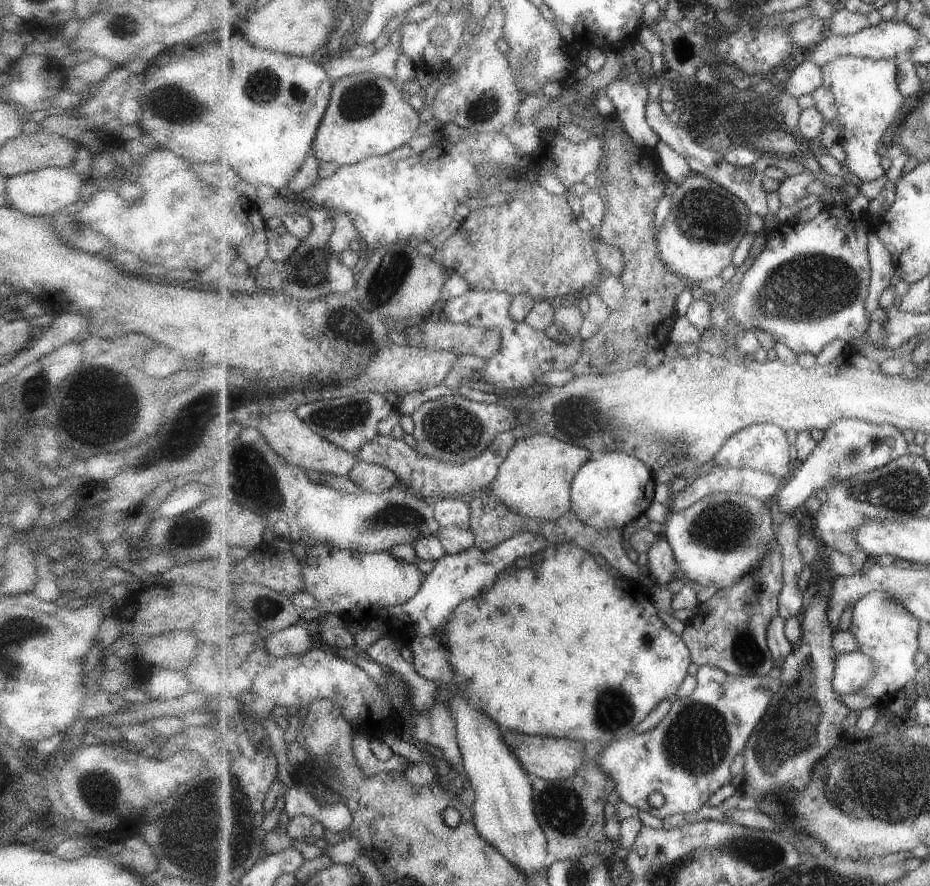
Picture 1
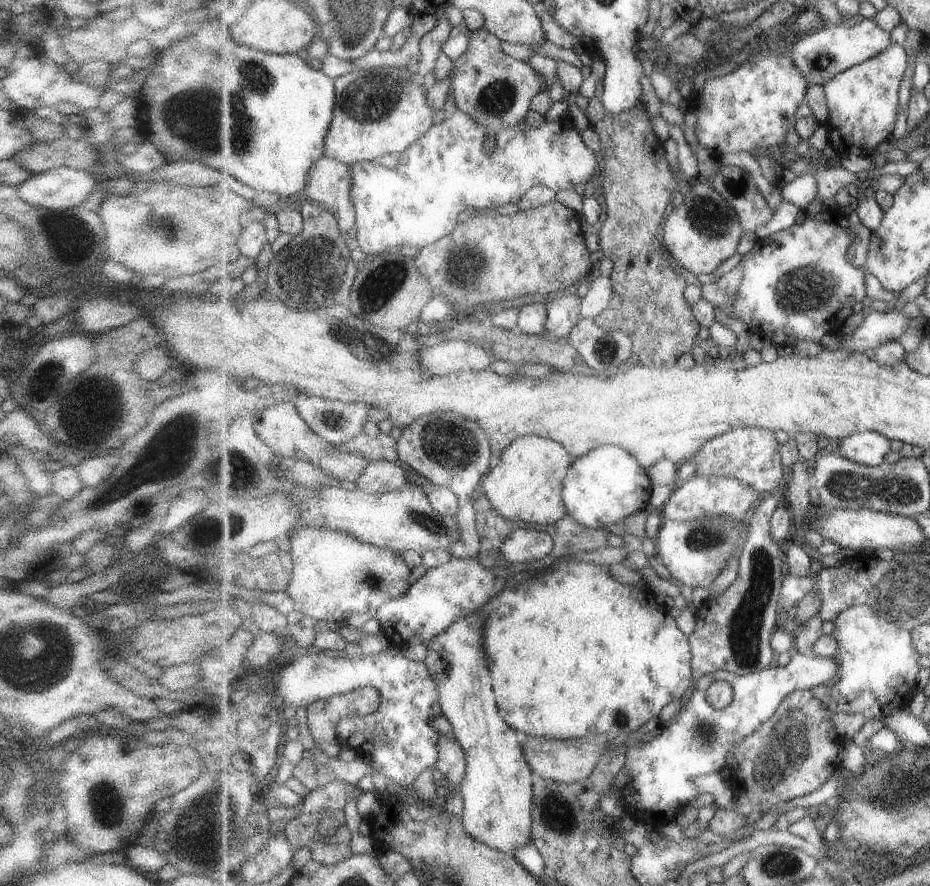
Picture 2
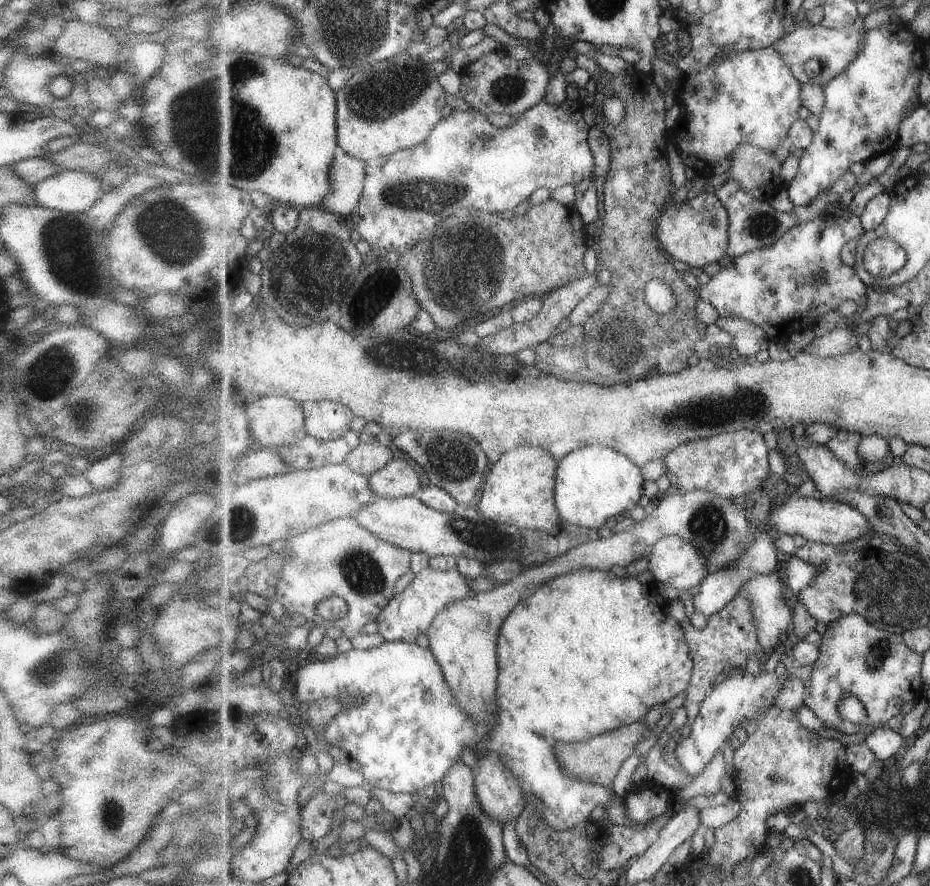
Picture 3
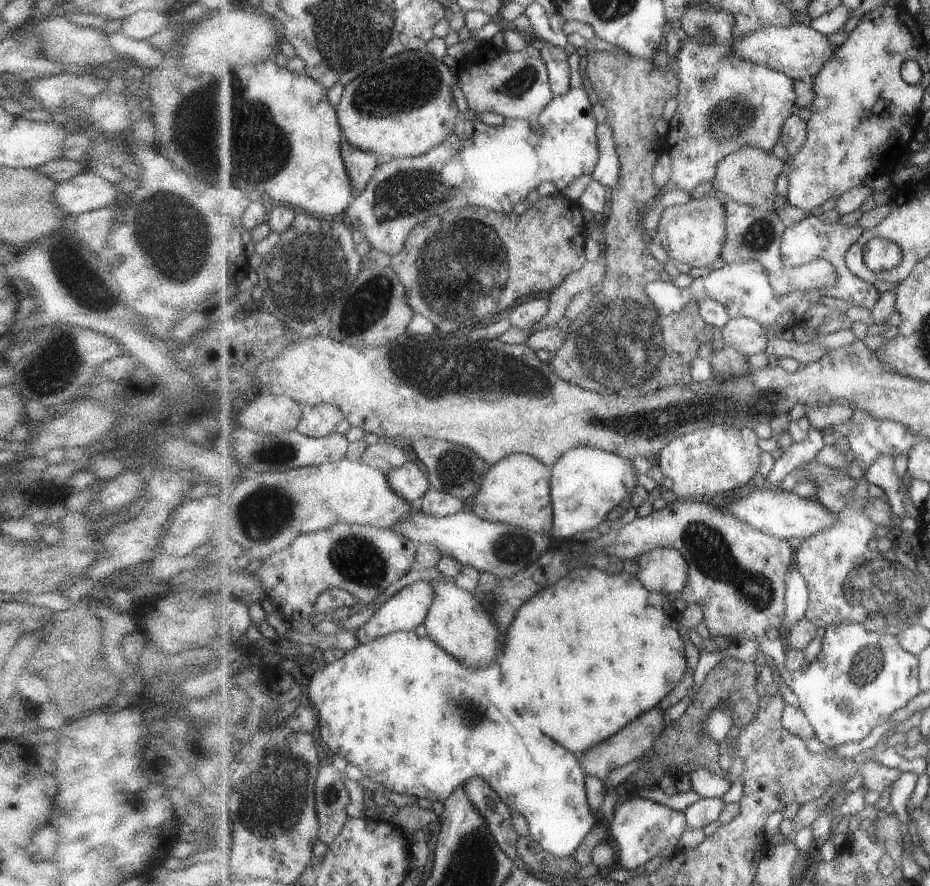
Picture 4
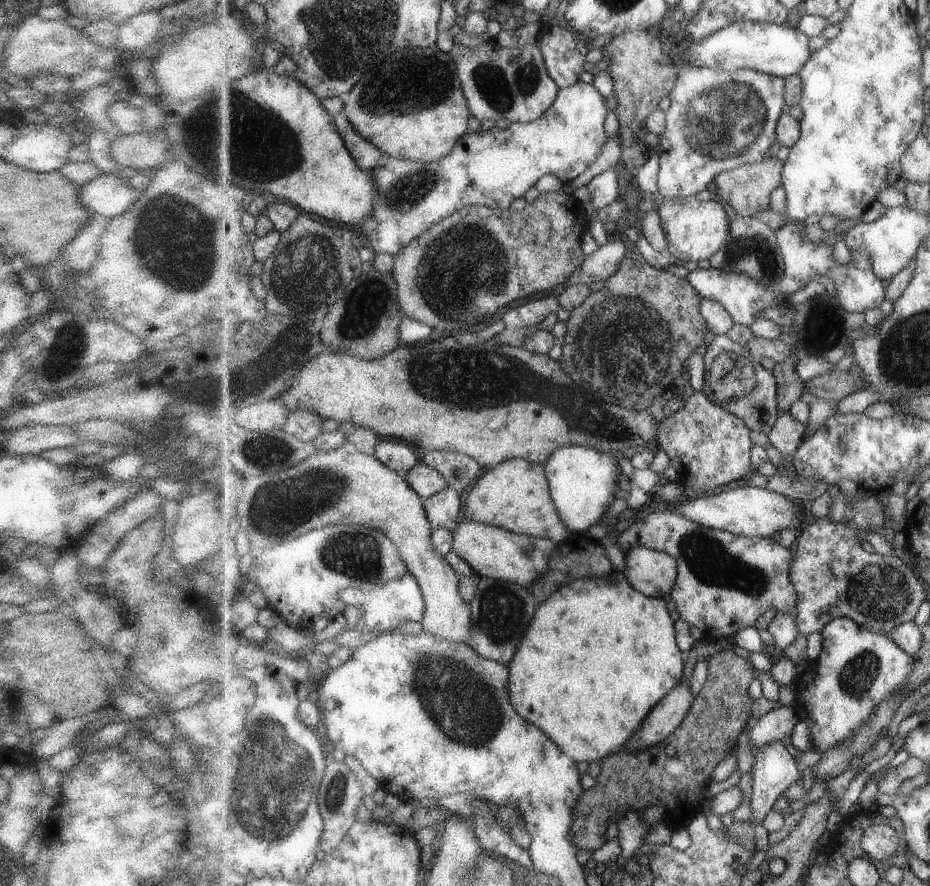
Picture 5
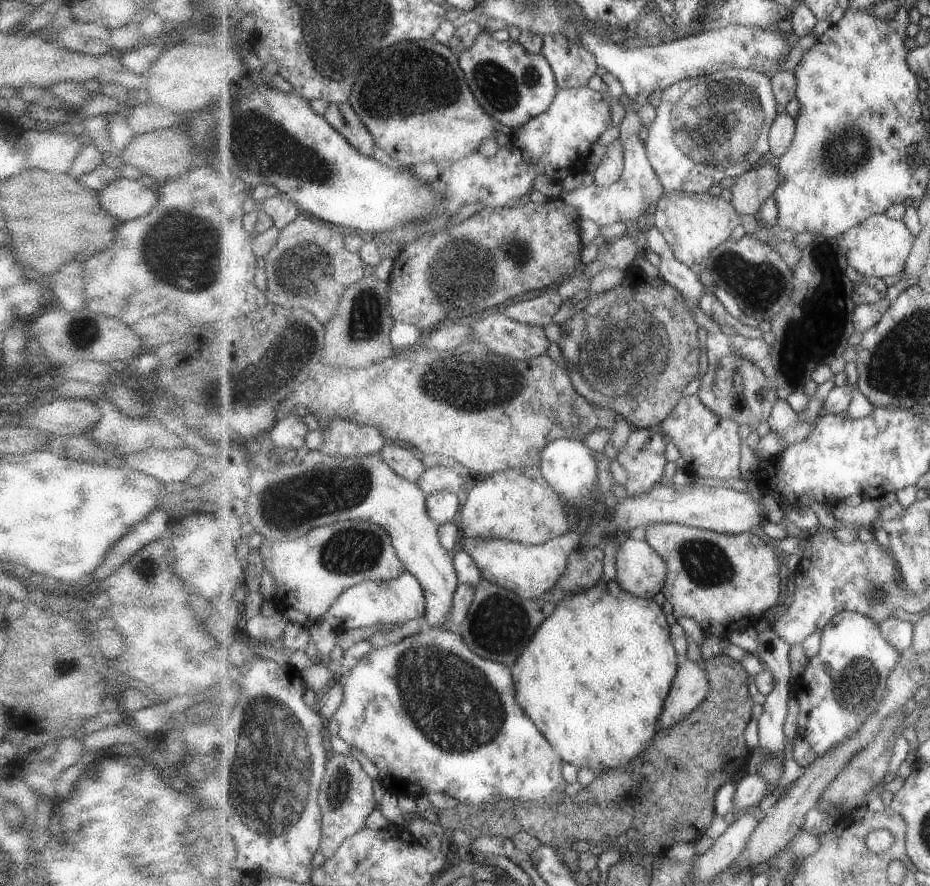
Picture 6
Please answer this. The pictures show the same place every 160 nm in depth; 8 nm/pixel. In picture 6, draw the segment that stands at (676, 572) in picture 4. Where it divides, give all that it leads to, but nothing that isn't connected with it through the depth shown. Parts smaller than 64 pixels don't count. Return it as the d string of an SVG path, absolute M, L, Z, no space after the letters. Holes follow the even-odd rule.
M622 538L621 546L616 554L618 573L615 580L627 592L644 599L661 599L661 592L669 578L669 566L666 560L651 548L644 539Z

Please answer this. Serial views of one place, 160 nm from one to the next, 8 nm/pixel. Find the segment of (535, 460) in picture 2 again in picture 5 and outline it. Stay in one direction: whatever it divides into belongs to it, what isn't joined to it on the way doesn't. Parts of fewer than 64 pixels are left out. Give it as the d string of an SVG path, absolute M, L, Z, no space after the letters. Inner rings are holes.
M523 458L507 460L505 464L483 472L469 490L465 506L464 516L472 521L492 524L519 534L551 538L557 544L571 536L554 503L545 465L533 464Z

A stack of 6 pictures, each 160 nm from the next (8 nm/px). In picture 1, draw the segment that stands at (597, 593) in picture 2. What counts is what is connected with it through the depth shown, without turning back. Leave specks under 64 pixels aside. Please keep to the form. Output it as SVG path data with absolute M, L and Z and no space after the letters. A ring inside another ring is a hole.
M570 542L549 544L544 552L537 554L536 558L541 560L529 568L519 570L513 565L505 569L496 578L495 586L475 598L460 602L446 620L444 627L434 634L433 637L439 640L448 652L453 682L458 686L463 697L477 706L482 713L490 716L502 730L507 729L524 735L561 737L584 743L596 740L604 745L617 738L631 735L661 700L675 698L674 694L679 690L678 686L685 680L687 670L691 666L692 652L682 636L673 634L659 618L659 610L653 606L651 596L642 591L643 583L640 580L611 576L595 562L593 553Z

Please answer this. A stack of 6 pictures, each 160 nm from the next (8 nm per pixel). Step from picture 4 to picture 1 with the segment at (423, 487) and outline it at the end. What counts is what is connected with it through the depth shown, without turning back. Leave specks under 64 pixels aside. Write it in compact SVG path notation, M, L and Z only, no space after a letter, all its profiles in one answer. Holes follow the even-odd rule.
M358 461L348 475L355 484L369 493L380 493L389 490L399 481L395 471L367 461Z

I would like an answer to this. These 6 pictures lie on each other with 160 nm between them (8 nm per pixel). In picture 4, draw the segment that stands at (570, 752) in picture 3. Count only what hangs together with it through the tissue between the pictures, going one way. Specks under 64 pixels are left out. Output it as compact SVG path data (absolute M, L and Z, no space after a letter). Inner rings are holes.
M659 707L648 710L644 715L629 723L623 731L619 731L616 735L613 735L611 739L604 740L603 743L579 755L579 760L584 771L586 774L595 776L603 782L613 770L617 770L617 768L621 768L625 764L633 762L639 756L645 756L652 750L656 740L664 731L663 722L665 722L664 710L659 710Z

